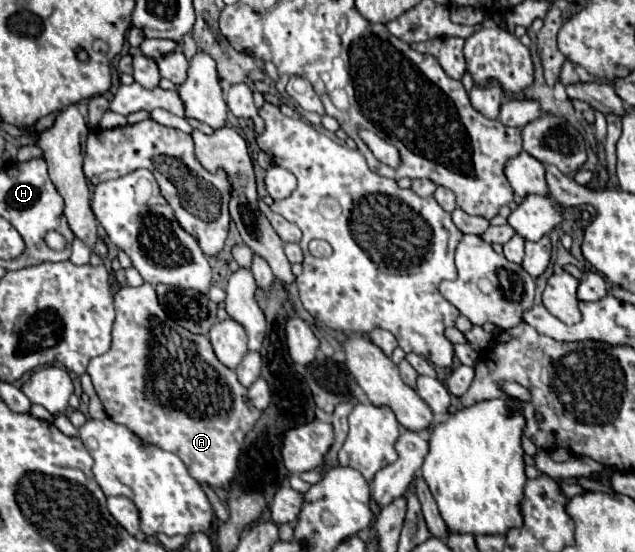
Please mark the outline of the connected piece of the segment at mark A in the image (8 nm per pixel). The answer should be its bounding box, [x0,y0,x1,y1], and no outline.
[88,284,260,488]

